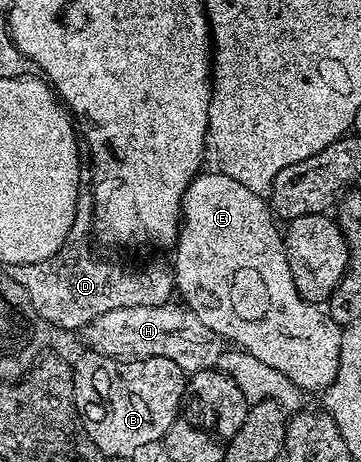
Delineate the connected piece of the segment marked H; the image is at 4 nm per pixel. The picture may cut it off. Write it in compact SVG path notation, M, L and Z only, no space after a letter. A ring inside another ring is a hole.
M170 303L159 307L123 307L119 311L106 311L99 315L97 319L91 319L83 330L83 336L90 350L99 355L103 355L110 361L142 361L143 359L171 359L179 363L186 375L198 373L204 369L215 369L221 362L227 348L226 342L221 340L221 336L207 327L183 303Z

